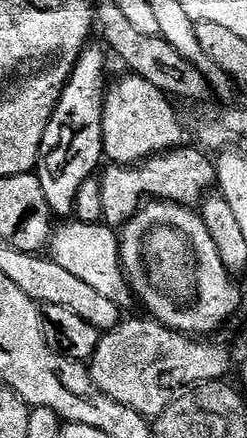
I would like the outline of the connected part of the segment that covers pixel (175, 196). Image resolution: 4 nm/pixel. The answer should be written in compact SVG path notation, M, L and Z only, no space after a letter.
M176 147L172 151L162 152L161 155L153 155L151 159L144 159L137 165L107 166L100 175L100 201L104 204L102 223L121 229L147 201L201 204L207 192L215 186L218 174L214 168L215 160L209 159L205 150L194 147Z

